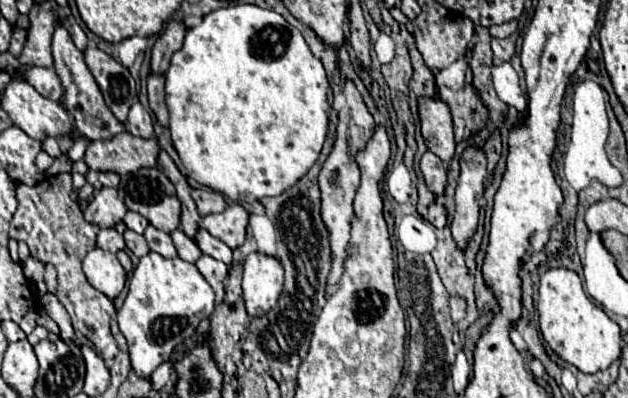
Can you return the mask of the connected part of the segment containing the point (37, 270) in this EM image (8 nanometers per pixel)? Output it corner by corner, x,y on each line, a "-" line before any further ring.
29,256
21,262
21,268
25,272
25,278
27,280
43,280
43,272
45,272
45,266
41,264
41,260

